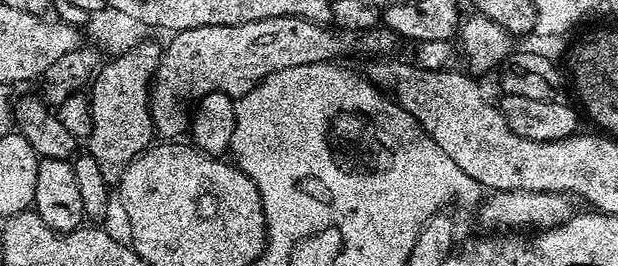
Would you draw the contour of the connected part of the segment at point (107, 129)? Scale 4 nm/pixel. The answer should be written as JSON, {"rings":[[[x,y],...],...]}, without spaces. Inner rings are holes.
{"rings":[[[144,41],[123,54],[108,58],[91,81],[89,98],[93,125],[85,140],[86,150],[97,161],[108,181],[118,180],[124,169],[156,138],[151,123],[151,85],[159,68],[160,44]]]}

